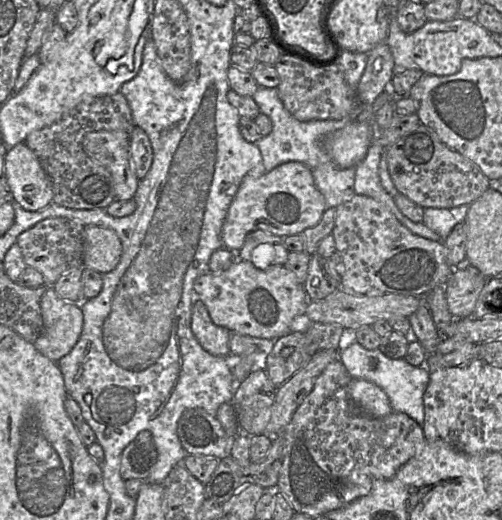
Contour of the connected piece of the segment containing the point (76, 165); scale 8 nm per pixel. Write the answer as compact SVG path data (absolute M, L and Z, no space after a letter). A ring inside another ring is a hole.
M121 92L98 96L85 100L66 113L62 119L50 126L32 131L26 138L26 145L35 153L44 171L49 177L54 196L53 203L71 209L106 209L115 199L113 179L109 171L93 161L83 150L82 141L85 134L98 131L121 130L131 134L135 128L129 104Z

